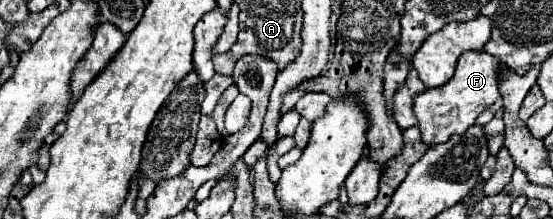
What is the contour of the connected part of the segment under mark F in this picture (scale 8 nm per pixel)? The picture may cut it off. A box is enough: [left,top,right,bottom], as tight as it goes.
[413,49,503,145]

